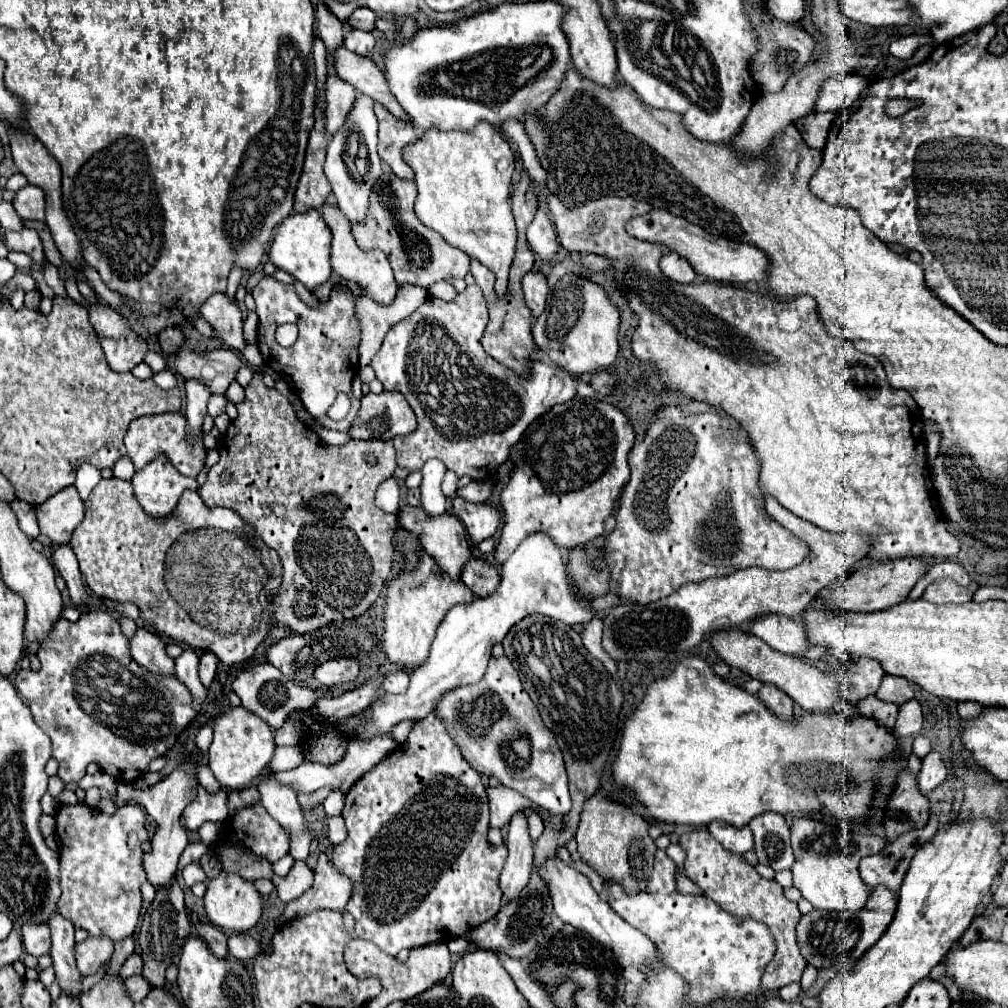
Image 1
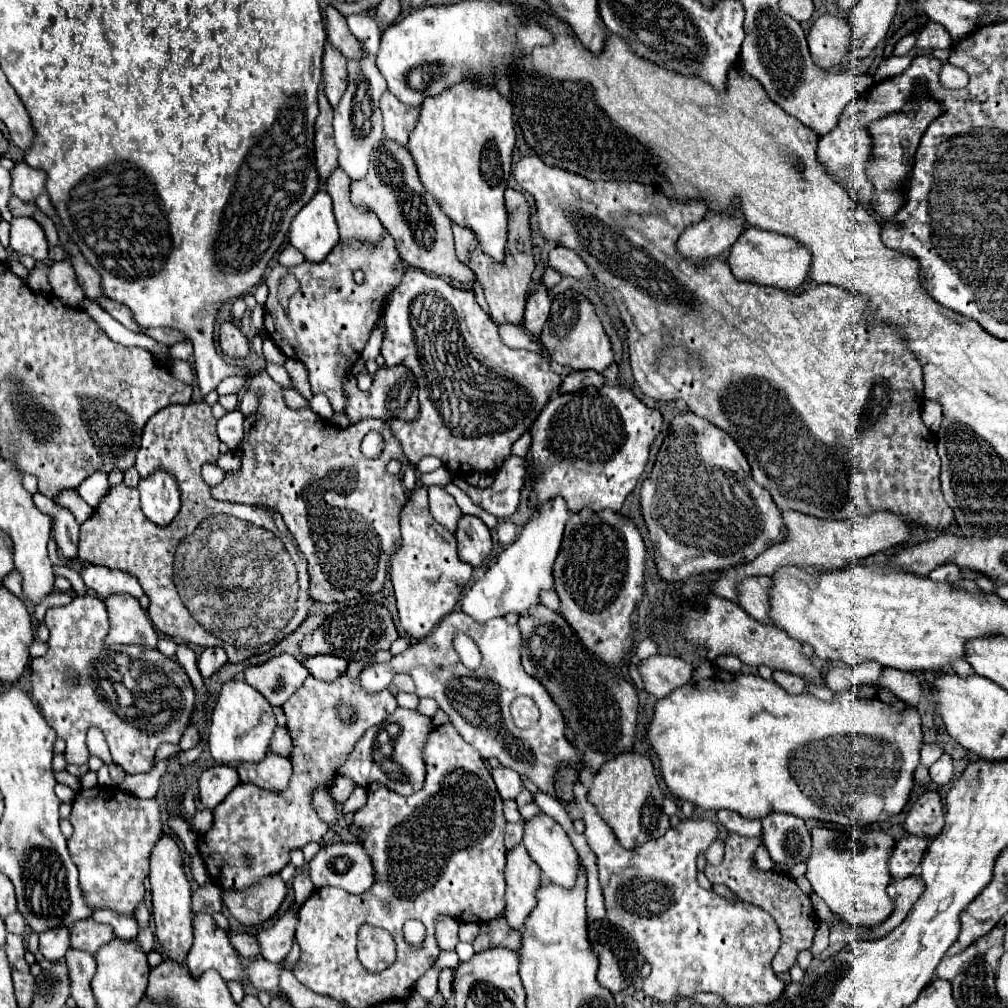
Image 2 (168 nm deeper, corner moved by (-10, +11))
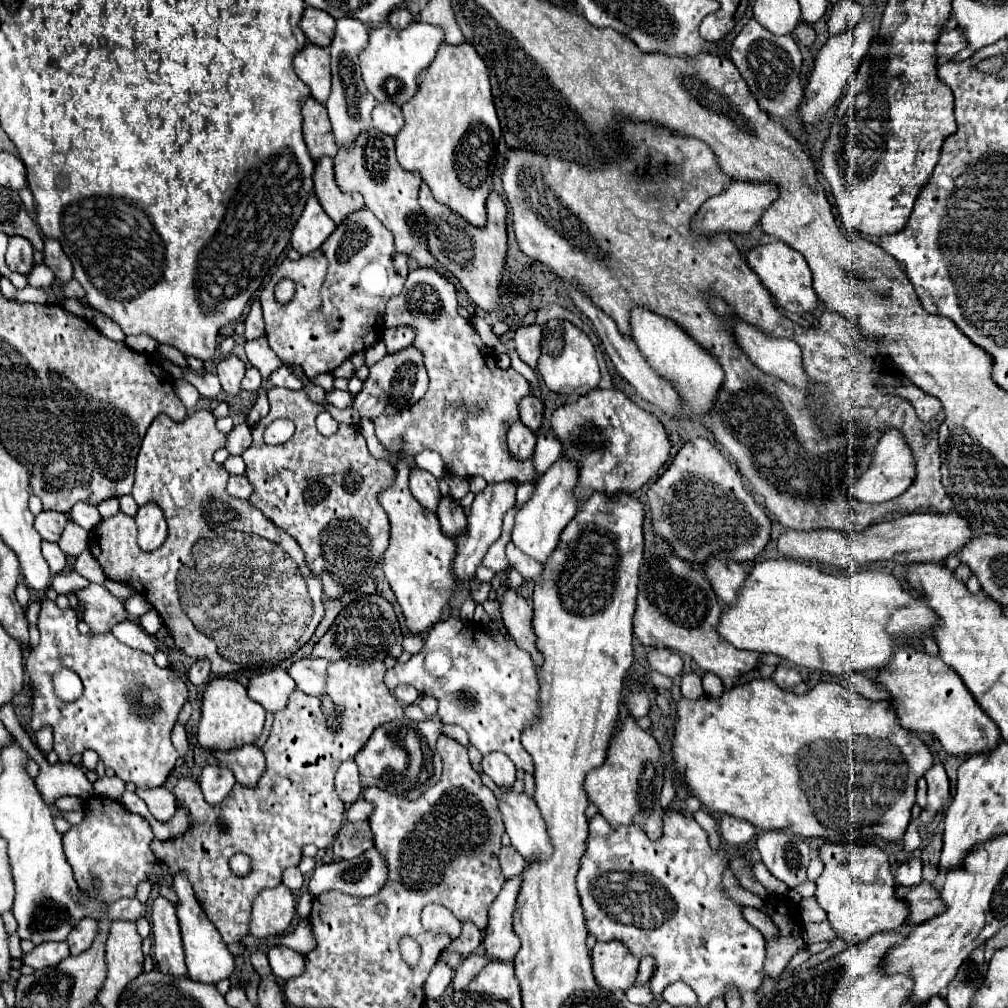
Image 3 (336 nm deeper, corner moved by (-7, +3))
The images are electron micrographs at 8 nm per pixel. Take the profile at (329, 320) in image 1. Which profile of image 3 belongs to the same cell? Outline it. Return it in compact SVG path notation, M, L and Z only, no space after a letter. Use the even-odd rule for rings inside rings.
M370 210L356 212L354 216L350 216L350 220L346 220L346 224L340 224L332 232L330 240L326 240L326 244L322 244L322 248L316 254L302 256L296 262L286 258L272 274L266 288L260 292L260 304L266 322L266 338L270 348L278 354L278 358L284 364L302 366L304 374L310 380L314 380L320 374L334 372L344 360L348 360L352 354L360 350L366 350L382 336L382 322L384 322L382 316L386 302L402 292L406 276L408 276L408 258L394 250L392 232ZM280 278L292 278L296 282L296 294L284 306L280 306L274 300L274 286Z

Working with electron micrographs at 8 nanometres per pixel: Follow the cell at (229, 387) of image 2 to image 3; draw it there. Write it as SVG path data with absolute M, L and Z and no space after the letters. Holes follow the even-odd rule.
M248 368L246 370L246 376L242 380L242 390L246 392L256 392L260 388L260 382L262 382L262 376L256 368Z

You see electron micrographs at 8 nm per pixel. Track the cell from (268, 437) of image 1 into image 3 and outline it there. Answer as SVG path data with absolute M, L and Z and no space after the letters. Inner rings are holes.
M272 388L268 392L268 400L270 412L256 426L252 426L252 446L242 454L246 462L246 478L254 486L248 502L262 510L264 516L268 516L276 526L286 530L298 542L306 554L306 564L322 582L324 596L330 600L342 598L346 592L360 588L368 580L372 568L380 562L388 548L390 522L376 496L392 486L396 470L390 466L390 462L382 462L370 456L358 426L340 424L336 434L328 438L322 436L314 424L316 414L322 412L322 406L314 404L302 390ZM278 418L292 420L296 432L288 442L280 446L268 446L264 442L264 430Z

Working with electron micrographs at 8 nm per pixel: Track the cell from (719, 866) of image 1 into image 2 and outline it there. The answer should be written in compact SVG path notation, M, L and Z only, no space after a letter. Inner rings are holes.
M729 834L729 838L725 840L725 858L721 866L717 868L707 866L705 876L709 878L711 884L725 884L735 896L739 896L739 900L759 906L773 916L781 932L781 948L773 958L773 972L785 974L797 962L797 954L801 950L811 948L817 922L813 916L813 904L809 896L797 888L791 876L775 872L759 872L755 868L753 852L757 850L757 846L761 846L761 838L743 838L737 834Z

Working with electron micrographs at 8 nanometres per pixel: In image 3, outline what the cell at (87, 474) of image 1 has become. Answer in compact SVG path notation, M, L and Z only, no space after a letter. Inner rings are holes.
M78 502L78 504L74 504L74 508L70 512L70 520L74 520L76 524L80 524L86 530L94 530L94 526L100 520L100 512L90 502Z

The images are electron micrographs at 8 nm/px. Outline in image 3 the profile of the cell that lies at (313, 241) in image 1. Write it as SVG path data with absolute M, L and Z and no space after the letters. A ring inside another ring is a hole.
M310 194L304 212L292 230L290 244L300 256L308 256L316 252L334 230L336 230L336 224L326 216L326 212L322 212L318 198Z

